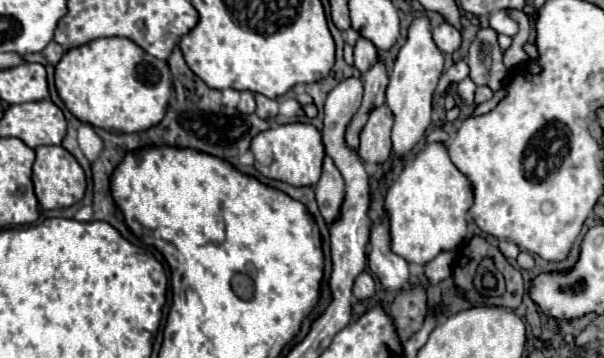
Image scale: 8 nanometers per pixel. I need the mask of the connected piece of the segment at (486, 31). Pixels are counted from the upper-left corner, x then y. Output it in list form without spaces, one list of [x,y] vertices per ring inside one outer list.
[[[482,27],[476,33],[476,39],[468,51],[470,79],[476,85],[488,85],[492,91],[498,91],[506,83],[506,67],[502,63],[502,51],[498,45],[498,33],[492,27]]]

